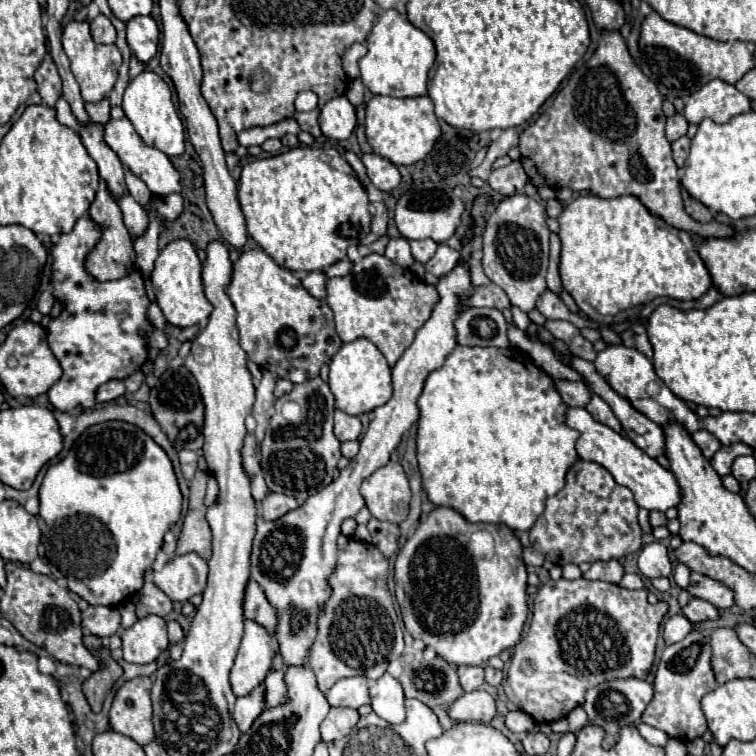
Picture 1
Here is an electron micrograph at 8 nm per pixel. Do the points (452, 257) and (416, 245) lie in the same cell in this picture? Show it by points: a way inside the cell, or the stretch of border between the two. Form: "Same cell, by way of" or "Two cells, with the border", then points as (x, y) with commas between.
Two cells, with the border (424, 265), (435, 255), (438, 245)

